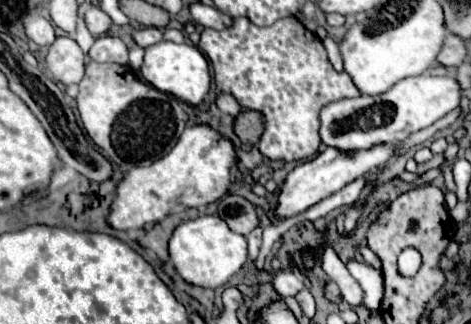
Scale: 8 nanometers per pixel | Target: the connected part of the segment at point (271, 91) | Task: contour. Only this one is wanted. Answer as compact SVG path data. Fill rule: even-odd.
M239 17L229 29L223 29L223 31L205 29L201 33L199 49L211 59L217 91L231 93L241 107L255 109L265 115L265 133L261 137L261 153L269 159L299 161L299 159L315 157L321 145L321 137L317 133L321 125L319 111L327 103L361 95L361 91L353 85L353 79L347 73L337 73L331 67L319 37L307 31L295 17L279 19L271 27L255 27L249 19Z

